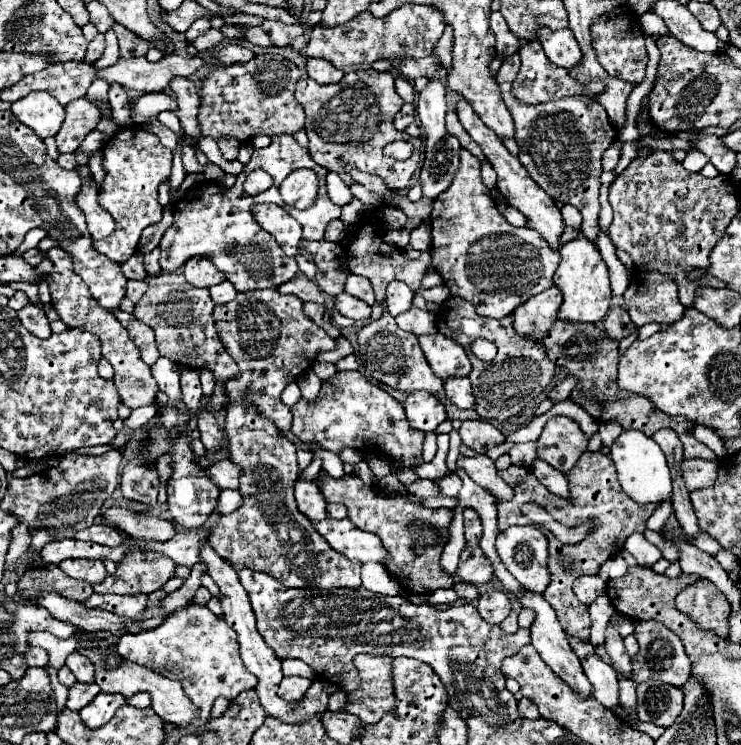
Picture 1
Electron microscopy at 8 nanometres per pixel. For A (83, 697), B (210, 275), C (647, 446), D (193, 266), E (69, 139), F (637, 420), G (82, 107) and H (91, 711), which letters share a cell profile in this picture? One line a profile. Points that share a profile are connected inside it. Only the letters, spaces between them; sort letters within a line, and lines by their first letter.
A
B D
C
E G
F
H

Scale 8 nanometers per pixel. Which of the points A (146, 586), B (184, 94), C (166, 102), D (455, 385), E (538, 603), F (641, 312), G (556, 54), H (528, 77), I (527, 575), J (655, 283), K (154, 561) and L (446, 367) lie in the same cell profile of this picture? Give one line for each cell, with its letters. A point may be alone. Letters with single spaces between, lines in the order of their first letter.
A K
B
C
D
E
F J
G
H
I
L

